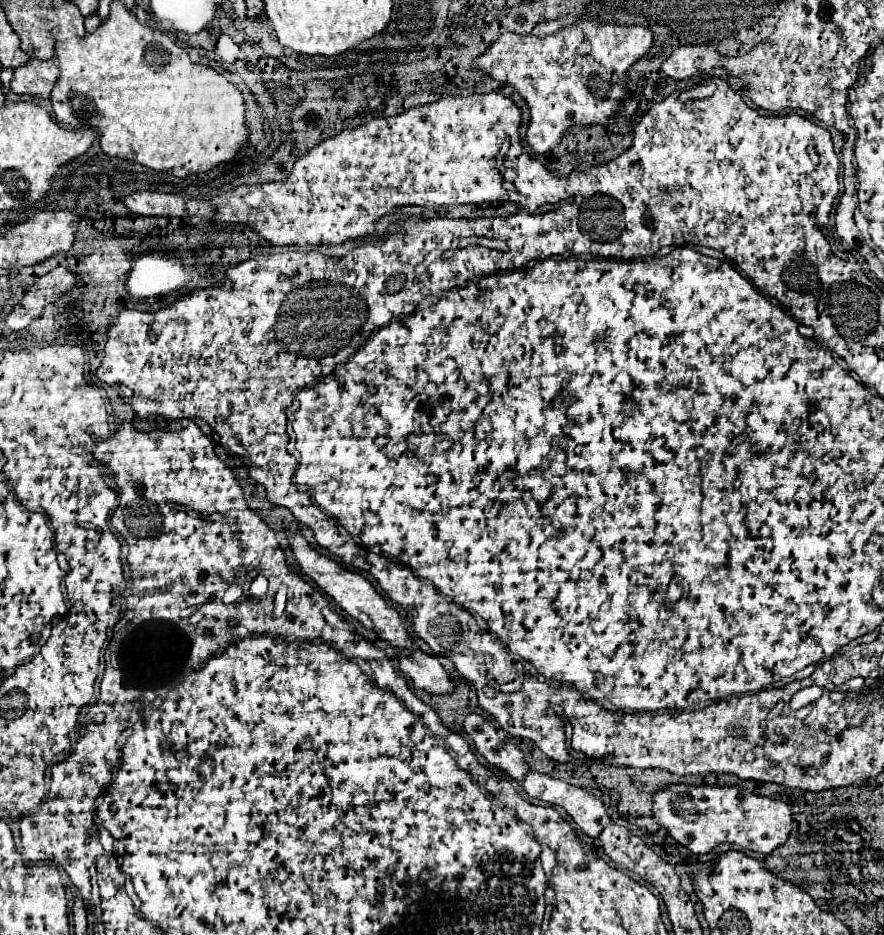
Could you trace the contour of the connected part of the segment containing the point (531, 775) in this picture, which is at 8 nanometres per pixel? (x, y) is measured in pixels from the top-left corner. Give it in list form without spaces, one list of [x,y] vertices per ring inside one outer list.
[[[533,769],[523,777],[521,785],[529,797],[563,807],[569,817],[581,827],[581,831],[589,837],[597,837],[601,829],[611,823],[603,803],[585,789],[579,789]]]

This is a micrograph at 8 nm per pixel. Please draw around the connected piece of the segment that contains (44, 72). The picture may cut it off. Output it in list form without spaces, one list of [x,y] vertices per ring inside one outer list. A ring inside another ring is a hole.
[[[57,57],[51,59],[29,59],[27,63],[19,65],[13,71],[13,81],[11,81],[11,91],[19,95],[41,95],[49,97],[53,83],[57,81],[59,67],[57,67]]]

